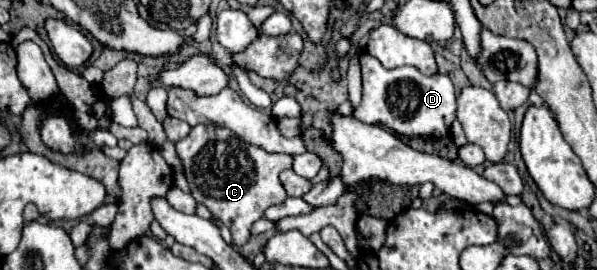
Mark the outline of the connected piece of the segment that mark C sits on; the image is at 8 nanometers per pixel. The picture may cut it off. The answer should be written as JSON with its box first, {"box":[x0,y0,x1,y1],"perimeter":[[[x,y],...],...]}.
{"box":[174,124,292,246],"perimeter":[[[216,124],[194,126],[190,134],[174,146],[192,196],[230,228],[234,246],[244,246],[250,238],[252,224],[260,220],[270,206],[282,204],[288,198],[278,180],[278,174],[292,166],[292,156],[288,154],[270,154],[258,146],[244,144],[232,130]]]}

